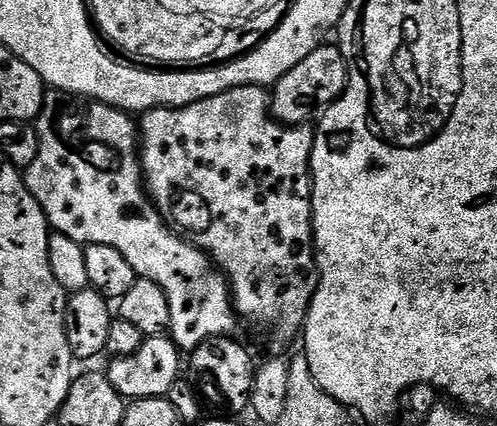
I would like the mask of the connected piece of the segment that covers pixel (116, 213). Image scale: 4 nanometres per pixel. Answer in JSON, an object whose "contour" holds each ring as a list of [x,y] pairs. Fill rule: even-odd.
{"contour":[[[49,90],[46,91],[45,101],[41,107],[41,114],[35,121],[35,127],[39,134],[39,154],[35,154],[35,162],[31,162],[31,166],[24,173],[25,184],[29,187],[29,193],[33,195],[35,202],[39,202],[43,214],[49,220],[50,229],[53,232],[58,232],[67,238],[71,238],[75,242],[79,242],[83,246],[86,244],[112,246],[114,250],[119,250],[119,254],[123,254],[123,258],[127,258],[131,270],[135,270],[138,278],[155,282],[155,286],[159,286],[163,290],[163,294],[167,294],[167,302],[171,306],[169,332],[171,333],[172,340],[176,342],[182,353],[192,353],[193,349],[198,348],[200,344],[216,336],[236,333],[233,331],[236,330],[237,324],[239,325],[239,317],[233,306],[233,298],[229,291],[229,282],[222,276],[221,269],[214,265],[208,252],[201,252],[193,247],[192,244],[188,244],[186,240],[182,240],[165,223],[164,218],[162,218],[160,212],[158,212],[149,198],[148,191],[143,183],[143,173],[141,170],[138,121],[123,108],[112,108],[109,104],[101,104],[97,100],[87,100],[84,96],[73,96],[70,92]]]}

